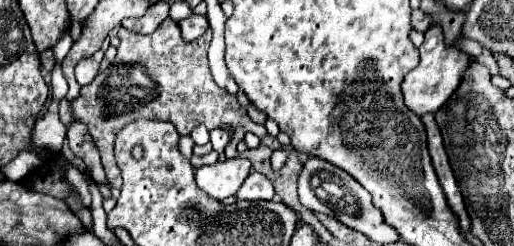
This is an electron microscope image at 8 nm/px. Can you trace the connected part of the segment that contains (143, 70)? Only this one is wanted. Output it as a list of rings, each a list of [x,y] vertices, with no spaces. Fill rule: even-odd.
[[[167,18],[153,34],[133,34],[127,28],[121,28],[119,38],[121,44],[117,46],[113,64],[105,72],[97,74],[91,84],[83,86],[79,98],[71,102],[73,120],[79,120],[87,126],[101,154],[107,180],[113,188],[121,190],[123,183],[113,158],[115,136],[137,118],[171,122],[181,136],[189,136],[191,130],[199,124],[207,126],[207,130],[229,124],[235,128],[235,138],[229,144],[229,158],[237,156],[235,148],[247,132],[253,132],[259,138],[267,134],[265,126],[255,124],[233,94],[227,94],[227,90],[221,90],[213,82],[207,64],[211,30],[193,42],[185,42],[181,38],[181,28],[171,18]]]

